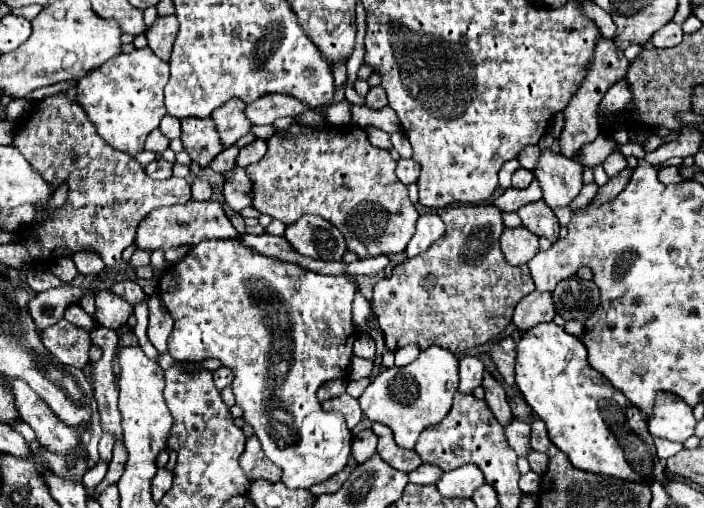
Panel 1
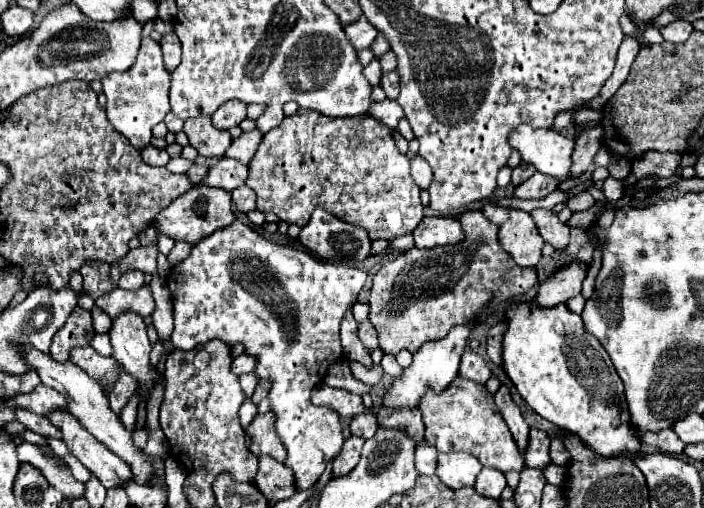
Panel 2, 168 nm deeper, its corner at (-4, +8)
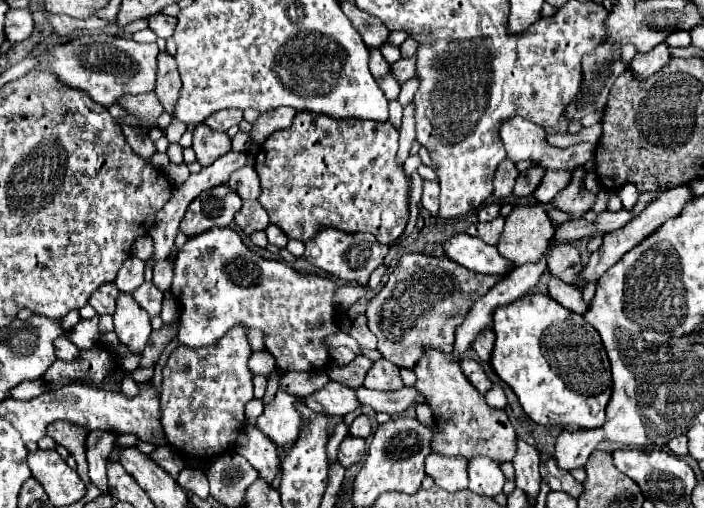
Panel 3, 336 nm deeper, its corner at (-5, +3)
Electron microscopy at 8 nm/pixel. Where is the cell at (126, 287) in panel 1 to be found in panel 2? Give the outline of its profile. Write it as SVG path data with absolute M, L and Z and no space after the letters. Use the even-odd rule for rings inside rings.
M131 270L131 272L125 272L123 276L121 276L121 280L119 280L119 288L125 288L125 290L137 290L137 288L141 288L145 284L145 280L143 280L143 274L141 272L137 272L137 270Z

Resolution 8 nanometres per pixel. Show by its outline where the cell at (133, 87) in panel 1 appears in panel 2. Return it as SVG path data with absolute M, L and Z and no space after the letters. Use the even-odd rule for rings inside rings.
M145 38L141 42L135 64L125 72L113 72L101 78L103 94L107 96L107 118L111 126L123 134L137 150L145 148L151 140L151 128L169 112L169 72L163 66L163 54L159 42Z

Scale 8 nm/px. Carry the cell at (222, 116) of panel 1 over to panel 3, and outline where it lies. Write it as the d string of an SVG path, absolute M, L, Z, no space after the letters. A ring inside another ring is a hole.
M226 109L226 111L216 111L206 119L206 125L214 131L228 131L232 125L238 125L242 121L242 111L238 109Z

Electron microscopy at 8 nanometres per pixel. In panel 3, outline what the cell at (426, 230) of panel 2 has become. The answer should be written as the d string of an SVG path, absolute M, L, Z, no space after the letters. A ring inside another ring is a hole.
M458 233L444 241L444 251L456 263L484 275L506 275L514 267L514 263L504 259L494 245L488 245L482 239L466 233Z

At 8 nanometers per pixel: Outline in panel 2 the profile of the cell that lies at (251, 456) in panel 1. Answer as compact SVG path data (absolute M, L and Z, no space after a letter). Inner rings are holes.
M267 412L263 416L255 416L253 422L249 424L249 428L245 430L245 440L247 440L247 448L255 454L255 456L261 456L261 454L269 454L273 460L277 462L285 462L285 448L283 444L279 442L279 438L275 436L275 430L273 430L273 414Z

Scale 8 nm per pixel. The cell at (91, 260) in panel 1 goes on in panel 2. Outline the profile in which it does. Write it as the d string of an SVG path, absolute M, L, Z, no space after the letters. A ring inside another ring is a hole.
M87 262L81 266L83 288L91 298L99 298L101 294L109 292L113 284L109 282L109 266L103 262Z

